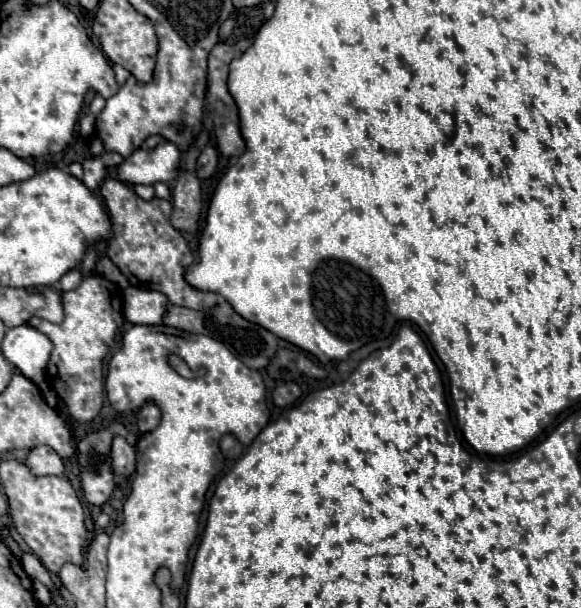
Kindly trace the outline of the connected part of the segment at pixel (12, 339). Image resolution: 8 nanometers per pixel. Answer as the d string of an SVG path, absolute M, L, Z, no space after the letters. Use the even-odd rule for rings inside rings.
M32 325L8 329L2 341L4 357L34 383L40 383L44 379L50 351L52 341L48 341L48 337Z

